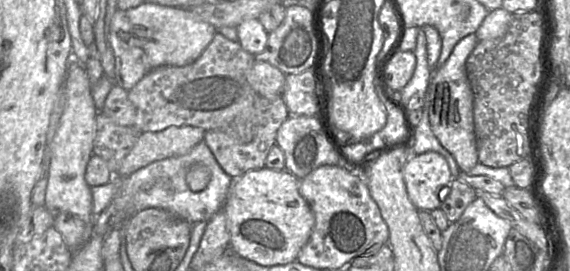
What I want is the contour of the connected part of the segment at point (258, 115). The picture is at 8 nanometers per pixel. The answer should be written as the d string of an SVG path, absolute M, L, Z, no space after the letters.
M256 94L253 113L253 138L250 142L239 142L220 130L206 130L203 141L209 147L221 168L231 177L239 177L249 170L265 167L267 154L271 147L276 144L277 131L289 115L282 98L268 99Z

